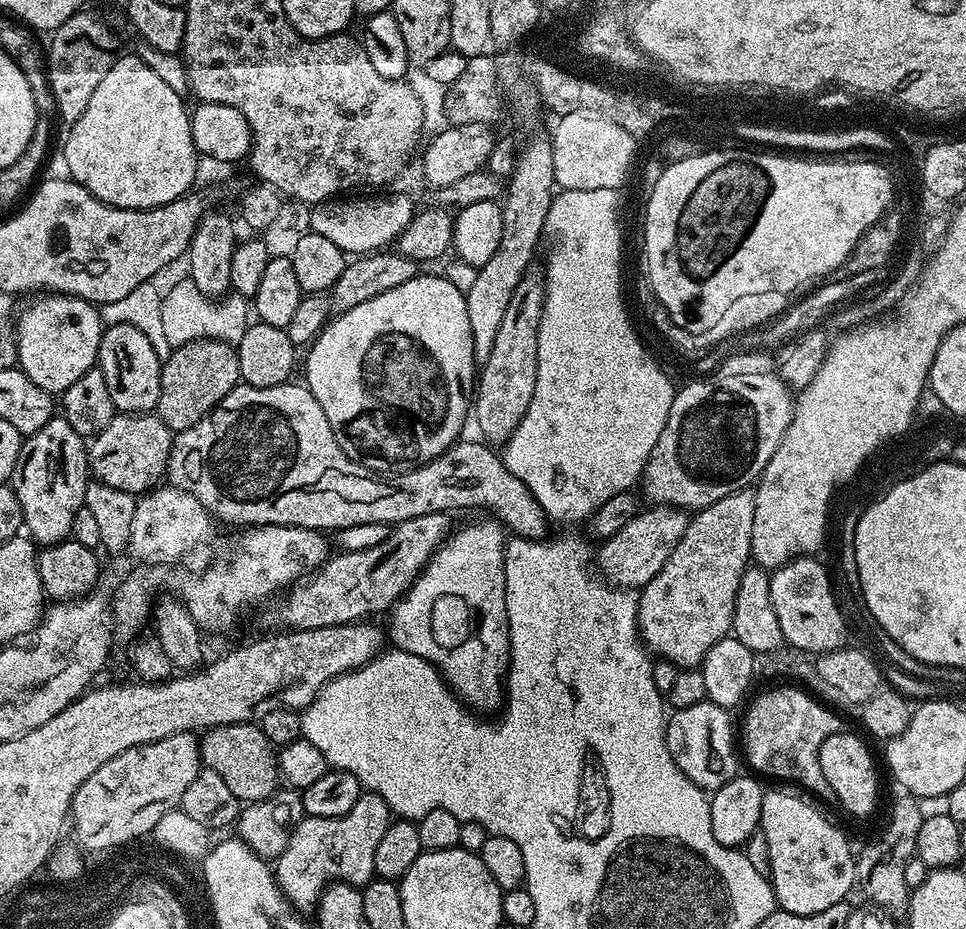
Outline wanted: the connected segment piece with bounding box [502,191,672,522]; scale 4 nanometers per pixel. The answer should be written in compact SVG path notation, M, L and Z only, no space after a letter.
M576 192L564 197L553 195L552 205L549 208L547 235L552 235L556 245L548 252L548 269L542 272L544 282L544 309L540 315L538 326L538 374L534 382L534 396L530 398L530 406L514 434L509 436L507 444L502 448L504 465L534 494L534 498L542 506L542 510L553 521L556 520L580 520L587 521L588 517L606 502L606 498L614 498L614 494L629 491L632 483L639 481L644 475L644 467L666 426L666 418L670 414L670 393L664 376L653 367L652 361L645 356L636 343L636 337L632 336L625 323L624 313L621 311L620 299L617 299L617 230L616 215L614 214L614 201L611 192Z

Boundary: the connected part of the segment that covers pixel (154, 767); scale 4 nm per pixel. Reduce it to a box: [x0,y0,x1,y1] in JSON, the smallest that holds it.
[72,731,201,846]

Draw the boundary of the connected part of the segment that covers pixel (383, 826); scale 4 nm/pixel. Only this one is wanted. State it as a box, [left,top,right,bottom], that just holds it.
[274,791,390,913]

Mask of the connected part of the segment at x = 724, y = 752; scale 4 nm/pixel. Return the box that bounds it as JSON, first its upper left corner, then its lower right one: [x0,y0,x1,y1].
[664,698,738,790]

